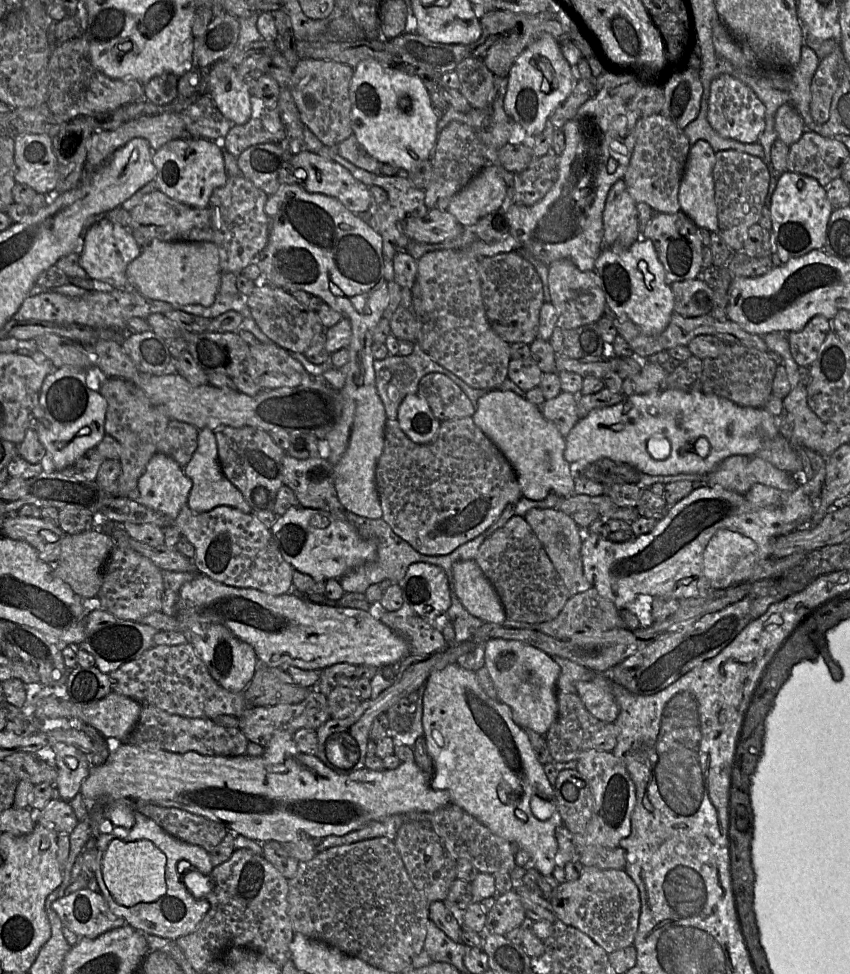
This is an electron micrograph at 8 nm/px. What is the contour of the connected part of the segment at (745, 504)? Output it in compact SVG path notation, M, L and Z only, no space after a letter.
M757 483L744 494L707 484L669 507L647 534L615 543L600 534L585 533L581 547L584 575L600 596L612 601L619 609L626 609L639 596L677 600L703 596L713 590L750 582L755 566L772 557L775 540L799 525L813 523L813 511L814 501L801 483L792 491Z

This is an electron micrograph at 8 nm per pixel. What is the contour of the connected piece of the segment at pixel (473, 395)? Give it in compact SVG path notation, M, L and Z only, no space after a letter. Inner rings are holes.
M417 342L414 343L413 352L408 356L401 355L388 355L382 360L374 360L373 363L375 371L376 388L381 398L387 418L396 419L398 408L403 399L409 394L417 394L418 386L421 378L429 373L441 373L450 378L456 383L461 390L470 399L472 405L477 407L478 400L491 390L494 389L476 389L466 384L460 377L456 376L451 371L447 370L433 359L422 349L421 345Z

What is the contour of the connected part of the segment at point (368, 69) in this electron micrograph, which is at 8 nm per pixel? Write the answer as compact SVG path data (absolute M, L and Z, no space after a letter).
M375 59L361 61L350 85L353 135L365 150L381 164L408 173L434 154L441 115L435 112L422 80Z

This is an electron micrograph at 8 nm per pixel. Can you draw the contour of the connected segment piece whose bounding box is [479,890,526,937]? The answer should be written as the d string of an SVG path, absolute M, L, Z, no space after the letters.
M514 890L494 897L495 904L486 914L485 928L479 933L481 937L490 933L505 936L526 919L521 899Z

